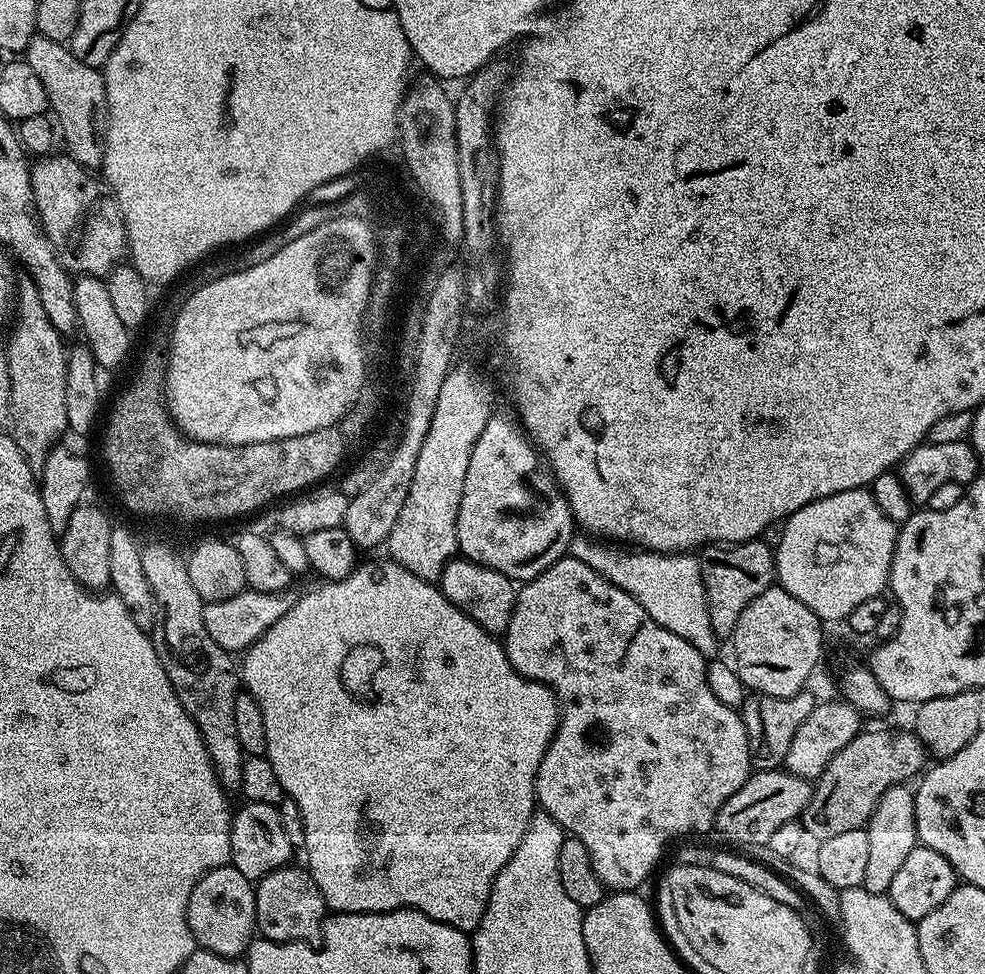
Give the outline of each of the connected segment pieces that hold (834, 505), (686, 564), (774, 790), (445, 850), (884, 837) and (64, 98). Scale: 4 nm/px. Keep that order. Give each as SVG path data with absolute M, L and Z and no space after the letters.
M868 488L842 490L838 494L830 494L826 498L818 498L810 502L802 510L783 521L784 533L780 536L780 545L775 545L776 561L775 579L779 587L784 588L798 602L802 602L821 621L847 621L850 610L854 606L866 602L866 598L881 595L890 584L892 575L892 559L896 550L898 524L875 501Z
M588 540L574 548L576 559L589 564L614 586L626 590L626 594L633 596L642 610L646 610L646 614L650 614L650 618L658 622L658 626L670 630L670 634L678 634L678 638L686 638L686 642L690 642L690 646L694 646L699 652L712 654L718 637L710 626L704 583L700 577L701 561L695 560L695 555L629 550L624 546L609 546L604 542Z
M756 770L729 800L718 810L715 831L721 832L728 840L736 844L767 845L770 834L778 826L793 823L808 805L810 795L809 781L787 770Z
M385 562L381 568L360 566L344 580L324 582L321 585L321 588L306 593L301 600L294 601L281 616L277 615L272 623L251 644L247 645L246 651L243 653L243 655L245 654L244 661L239 661L238 664L239 679L246 691L258 702L258 706L262 710L262 722L266 722L266 742L268 743L266 755L268 761L274 766L274 774L278 774L278 782L282 782L285 797L292 800L302 814L302 822L304 823L303 851L308 852L307 871L311 872L318 890L322 890L325 905L333 913L392 912L395 908L410 908L435 920L441 920L444 924L454 926L465 934L471 933L480 926L480 919L486 910L488 899L490 899L492 883L496 880L497 874L504 869L506 862L514 854L514 850L518 850L518 846L522 842L522 834L526 834L526 826L532 817L534 801L536 800L536 770L544 757L544 751L548 749L548 744L556 735L558 723L556 695L552 693L548 685L537 684L525 676L520 676L518 670L512 668L512 664L508 660L508 653L504 651L503 643L493 633L487 632L473 616L467 616L461 608L451 604L435 583L418 578L413 572L407 572L401 564Z
M907 783L891 784L876 801L872 816L866 823L866 831L870 838L870 851L866 861L866 878L863 886L866 890L887 893L890 882L898 874L902 862L918 846L916 834L916 797Z
M39 34L25 43L22 59L30 66L30 70L46 90L51 115L58 121L63 143L64 140L68 143L67 155L86 169L99 169L104 158L104 150L98 143L98 125L106 112L103 75L86 62L79 60L68 44L59 44Z

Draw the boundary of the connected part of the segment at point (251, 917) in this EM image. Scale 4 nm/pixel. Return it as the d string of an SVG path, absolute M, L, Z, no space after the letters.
M231 866L215 868L194 886L188 903L188 925L197 945L219 956L240 958L248 951L256 928L256 889Z

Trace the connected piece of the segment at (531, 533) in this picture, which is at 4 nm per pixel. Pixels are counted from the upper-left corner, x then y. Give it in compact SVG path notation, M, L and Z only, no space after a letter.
M494 414L486 422L478 442L472 447L470 466L466 472L462 488L462 506L458 506L456 523L456 546L465 560L473 560L487 568L506 574L514 582L527 582L547 570L554 561L569 551L568 542L572 538L574 517L572 509L556 500L543 500L528 485L528 476L536 468L538 452L525 429L515 419Z

